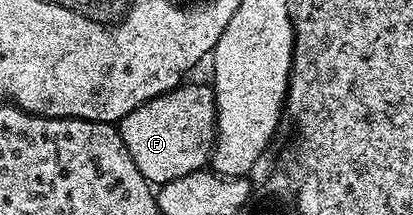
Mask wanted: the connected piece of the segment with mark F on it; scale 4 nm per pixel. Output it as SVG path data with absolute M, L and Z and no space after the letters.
M183 84L128 112L117 127L124 140L124 148L128 148L128 156L136 160L136 168L140 168L147 182L161 184L188 176L188 172L201 170L209 163L217 120L213 89L209 85Z

